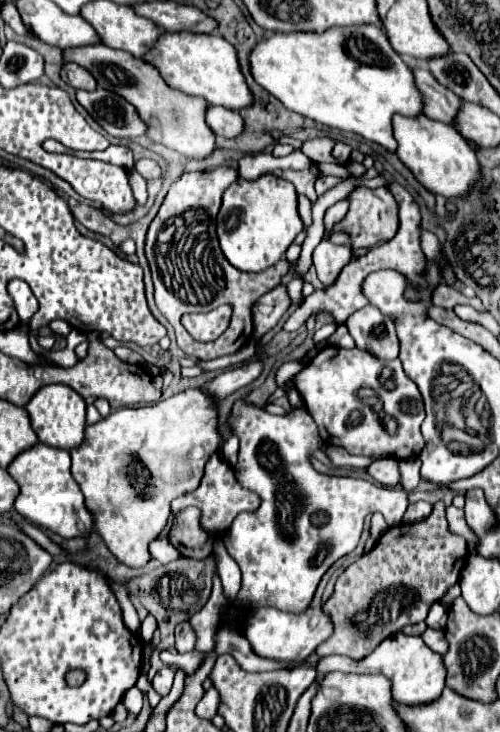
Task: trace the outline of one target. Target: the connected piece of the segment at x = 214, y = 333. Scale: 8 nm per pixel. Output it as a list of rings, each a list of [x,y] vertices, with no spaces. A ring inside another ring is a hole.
[[[223,304],[221,308],[215,308],[205,314],[189,314],[187,322],[183,320],[183,324],[189,326],[189,334],[195,340],[211,342],[225,332],[225,328],[229,326],[229,320],[231,320],[231,308]]]

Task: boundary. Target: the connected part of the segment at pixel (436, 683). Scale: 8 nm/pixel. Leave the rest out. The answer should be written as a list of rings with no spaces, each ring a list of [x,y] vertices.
[[[393,634],[385,638],[373,654],[361,658],[361,660],[351,660],[345,656],[327,656],[319,662],[317,672],[331,672],[331,670],[341,670],[341,672],[357,672],[357,674],[383,674],[393,682],[393,698],[403,704],[403,706],[423,706],[433,700],[441,698],[441,692],[445,688],[445,674],[447,668],[443,664],[443,656],[429,650],[419,636],[407,636],[407,634]]]

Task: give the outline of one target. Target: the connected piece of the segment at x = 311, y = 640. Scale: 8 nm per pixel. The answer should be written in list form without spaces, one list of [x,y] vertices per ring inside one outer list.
[[[257,608],[249,614],[245,624],[245,634],[249,634],[249,644],[257,656],[265,656],[271,660],[281,660],[283,664],[305,660],[315,648],[325,642],[333,632],[331,620],[315,608],[307,608],[301,614],[281,612],[277,608]]]

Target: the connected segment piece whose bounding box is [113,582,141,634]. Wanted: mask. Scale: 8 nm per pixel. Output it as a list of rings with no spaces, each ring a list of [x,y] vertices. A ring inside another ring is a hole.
[[[113,582],[113,588],[117,588],[117,598],[119,598],[119,602],[121,602],[123,618],[125,618],[127,628],[129,628],[133,634],[139,634],[139,624],[141,624],[141,622],[139,622],[139,618],[137,618],[137,612],[135,612],[135,608],[133,608],[131,600],[129,600],[127,590],[125,590],[123,586],[119,586],[117,582]]]

